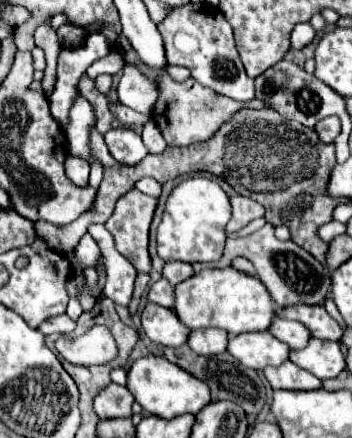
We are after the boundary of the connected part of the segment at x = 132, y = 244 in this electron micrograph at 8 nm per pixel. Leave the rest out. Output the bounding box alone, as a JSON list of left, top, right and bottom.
[106,189,158,273]

